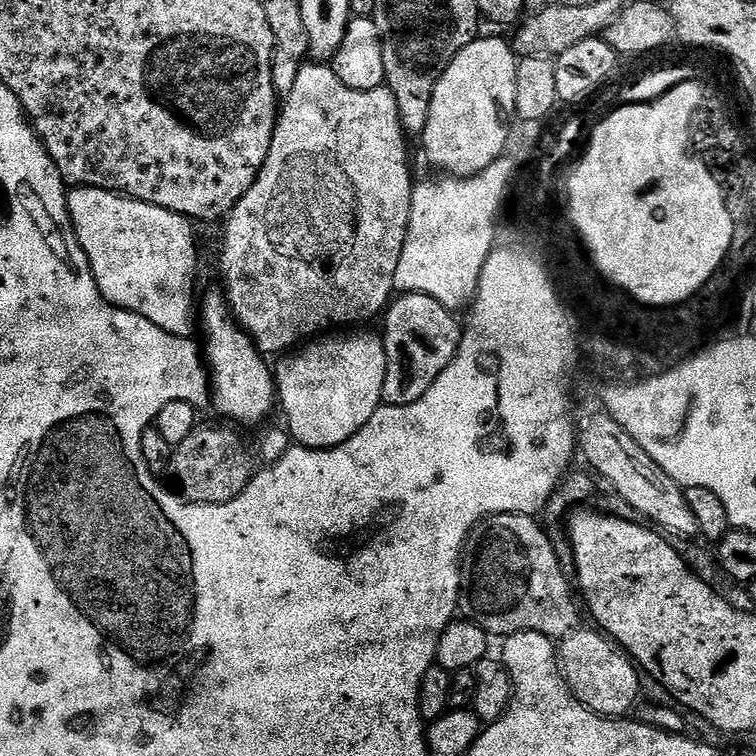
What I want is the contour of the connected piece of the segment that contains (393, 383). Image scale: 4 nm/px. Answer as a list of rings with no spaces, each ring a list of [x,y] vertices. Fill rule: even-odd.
[[[417,292],[397,295],[389,303],[382,316],[382,339],[388,363],[384,404],[406,406],[418,402],[436,384],[438,374],[450,366],[462,339],[461,321],[459,324],[452,316],[455,315],[442,302]]]

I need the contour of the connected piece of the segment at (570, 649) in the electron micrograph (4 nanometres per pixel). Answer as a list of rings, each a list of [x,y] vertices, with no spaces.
[[[577,630],[565,636],[558,644],[560,669],[564,671],[570,690],[591,711],[605,718],[624,718],[629,715],[632,707],[637,707],[636,699],[640,696],[640,676],[637,665],[607,635],[596,632]]]

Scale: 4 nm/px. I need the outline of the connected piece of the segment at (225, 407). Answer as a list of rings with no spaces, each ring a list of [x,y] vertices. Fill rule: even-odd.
[[[223,291],[208,292],[205,296],[203,293],[198,316],[208,339],[208,345],[203,345],[202,352],[210,369],[211,403],[216,404],[225,421],[237,425],[262,423],[271,414],[272,407],[275,409],[278,404],[274,372],[264,361],[267,360],[265,353],[256,347],[256,341],[230,315],[228,298]]]

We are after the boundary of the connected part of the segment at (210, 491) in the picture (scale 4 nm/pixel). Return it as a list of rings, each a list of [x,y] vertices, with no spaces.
[[[223,423],[220,424],[208,424],[205,428],[197,426],[184,442],[173,447],[167,475],[169,477],[172,476],[173,482],[171,481],[171,483],[174,485],[175,491],[187,503],[225,504],[230,502],[244,493],[246,486],[258,471],[258,465],[256,465],[256,462],[258,463],[257,453],[255,451],[252,453],[248,449],[247,442],[235,432],[235,430],[237,431],[235,427],[225,426]]]

